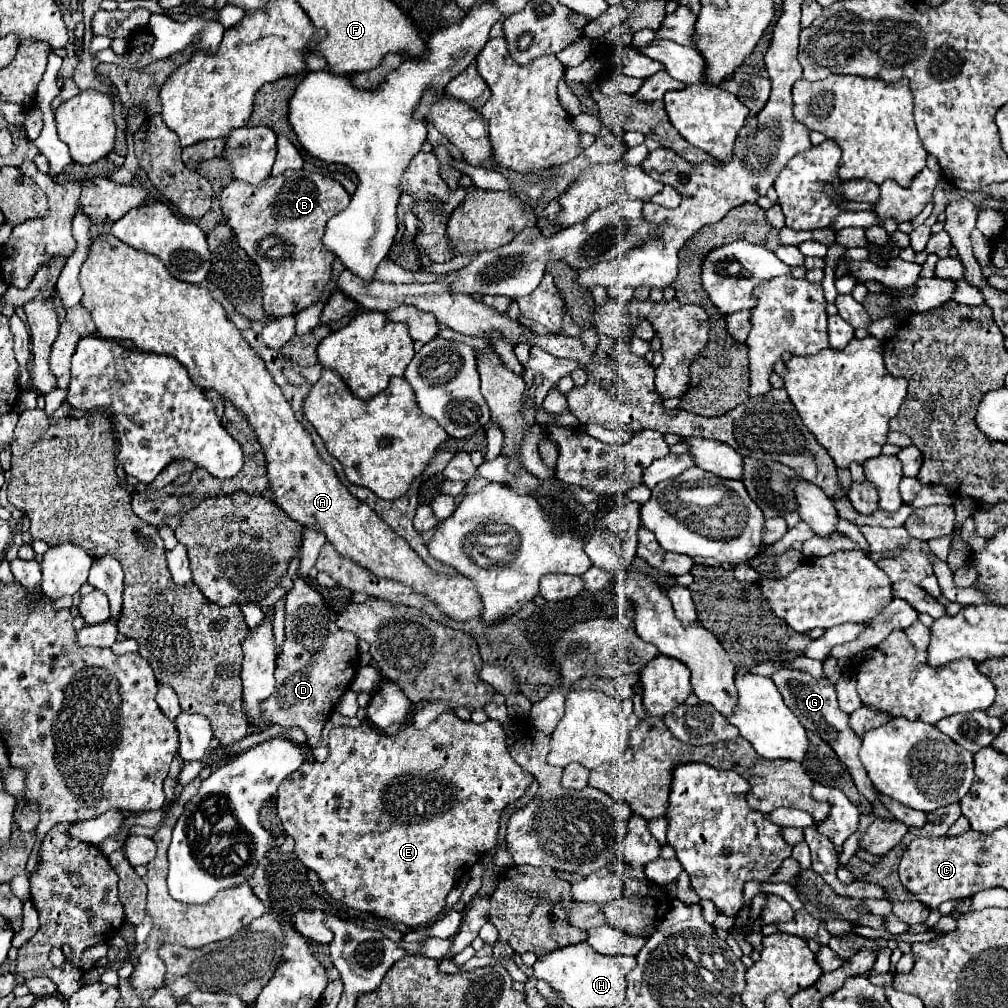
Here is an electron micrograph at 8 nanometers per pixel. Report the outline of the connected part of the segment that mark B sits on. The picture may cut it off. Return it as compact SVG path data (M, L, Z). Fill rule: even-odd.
M286 170L280 176L270 176L260 190L246 190L244 182L230 182L220 194L220 208L226 216L226 224L232 228L238 244L258 264L262 276L264 310L272 316L298 314L300 310L314 304L332 276L332 254L322 248L322 234L328 218L344 210L350 202L350 194L332 178L306 172Z

